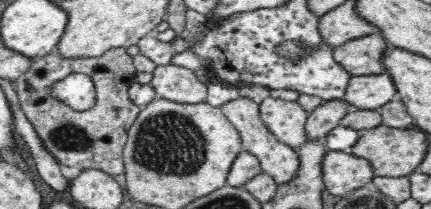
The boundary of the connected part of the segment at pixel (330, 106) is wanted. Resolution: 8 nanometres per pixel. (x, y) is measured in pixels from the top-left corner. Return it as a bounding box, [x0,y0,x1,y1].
[305,99,357,140]

